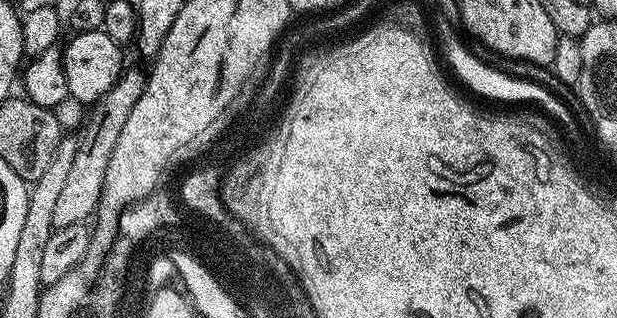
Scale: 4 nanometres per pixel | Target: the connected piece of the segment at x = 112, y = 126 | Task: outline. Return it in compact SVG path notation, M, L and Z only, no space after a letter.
M124 69L117 84L113 88L109 88L109 92L105 92L105 96L98 98L90 107L91 115L88 116L87 123L83 126L83 134L78 135L77 156L73 156L73 165L69 168L69 176L65 179L65 185L61 187L57 204L53 207L55 228L69 228L69 224L78 222L86 223L98 211L105 182L105 168L109 166L109 156L113 156L113 147L117 144L117 136L121 136L121 128L125 128L125 120L129 120L129 112L133 112L133 107L137 105L137 100L141 100L141 92L145 92L146 87L147 74L144 71Z

